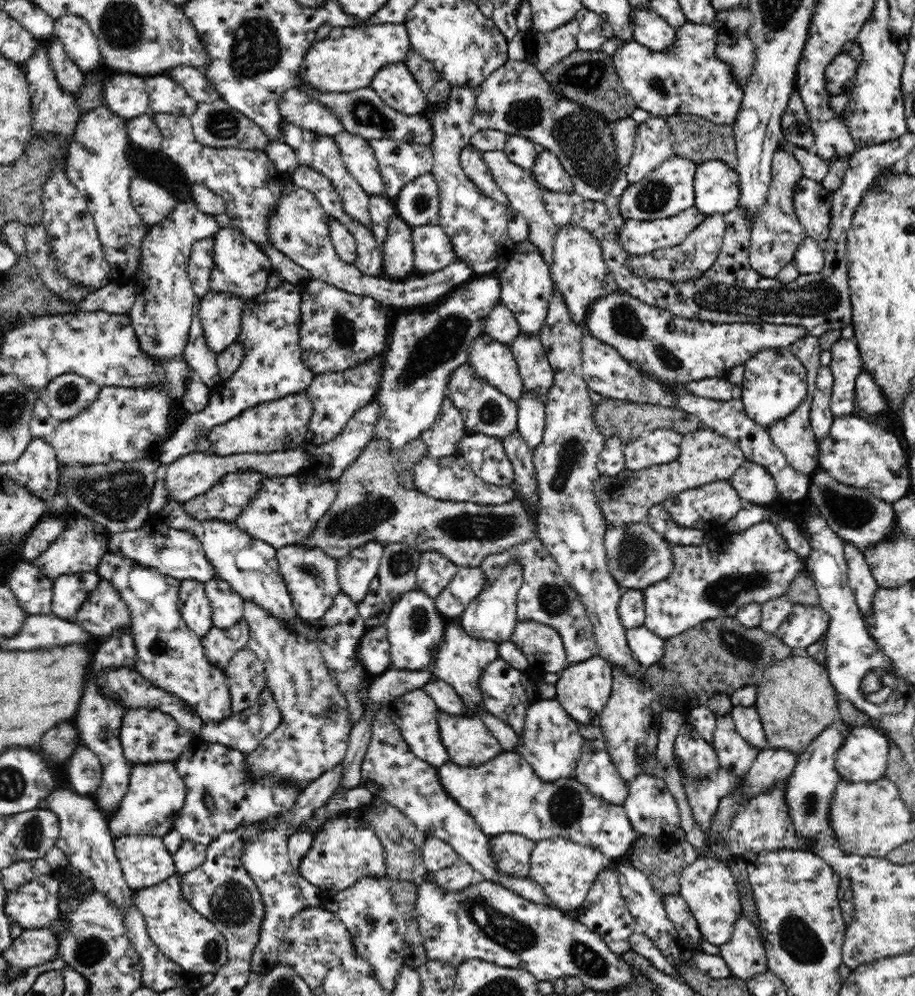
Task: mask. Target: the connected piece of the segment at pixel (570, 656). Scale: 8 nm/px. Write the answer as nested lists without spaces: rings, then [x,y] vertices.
[[[538,536],[515,544],[514,547],[504,549],[502,552],[486,556],[480,564],[486,573],[486,584],[482,586],[482,590],[497,579],[502,569],[512,559],[522,561],[522,569],[524,569],[524,584],[520,586],[516,596],[516,615],[518,615],[516,620],[532,620],[554,627],[564,641],[564,650],[569,664],[584,662],[588,658],[597,656],[593,624],[588,618],[586,607],[578,598],[576,591],[561,575],[557,560],[548,552]]]

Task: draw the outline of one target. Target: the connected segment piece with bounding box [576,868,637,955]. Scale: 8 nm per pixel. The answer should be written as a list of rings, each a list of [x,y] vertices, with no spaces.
[[[602,870],[596,876],[596,882],[592,884],[592,888],[588,890],[586,900],[576,909],[577,919],[588,930],[595,932],[602,937],[602,940],[612,949],[612,952],[623,955],[630,950],[629,938],[637,929],[635,918],[626,906],[626,901],[621,893],[620,883],[616,870]]]

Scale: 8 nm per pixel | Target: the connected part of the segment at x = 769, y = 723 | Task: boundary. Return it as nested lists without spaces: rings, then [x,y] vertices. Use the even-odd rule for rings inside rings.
[[[802,653],[774,661],[756,686],[758,698],[754,708],[759,713],[768,750],[790,750],[801,754],[828,726],[840,720],[840,697],[830,681],[826,665]]]

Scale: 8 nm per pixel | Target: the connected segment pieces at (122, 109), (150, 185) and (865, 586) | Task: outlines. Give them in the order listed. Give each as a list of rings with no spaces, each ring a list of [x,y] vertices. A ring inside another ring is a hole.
[[[113,71],[103,83],[104,105],[126,121],[149,112],[145,79],[145,76]]]
[[[134,176],[129,184],[129,197],[146,226],[160,224],[178,202],[178,197],[166,188],[137,176]]]
[[[846,541],[844,543],[844,556],[847,562],[848,585],[856,597],[860,613],[862,616],[866,616],[872,606],[874,595],[879,589],[878,583],[872,576],[872,569],[866,562],[861,548]]]

